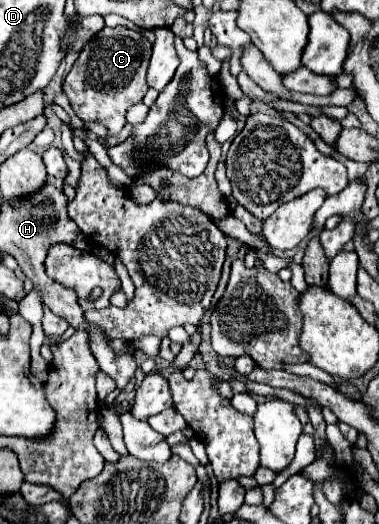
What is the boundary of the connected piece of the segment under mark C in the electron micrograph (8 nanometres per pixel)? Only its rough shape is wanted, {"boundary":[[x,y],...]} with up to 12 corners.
{"boundary":[[104,27],[84,45],[64,93],[108,135],[140,103],[152,43]]}

